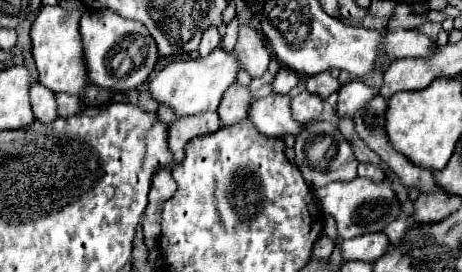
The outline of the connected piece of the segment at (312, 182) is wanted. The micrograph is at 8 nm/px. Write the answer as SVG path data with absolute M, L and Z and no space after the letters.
M313 121L313 123L305 125L305 129L295 139L295 155L297 155L297 163L299 163L303 179L313 189L325 187L333 181L351 181L357 177L359 161L355 159L349 143L341 135L341 131L327 121Z

